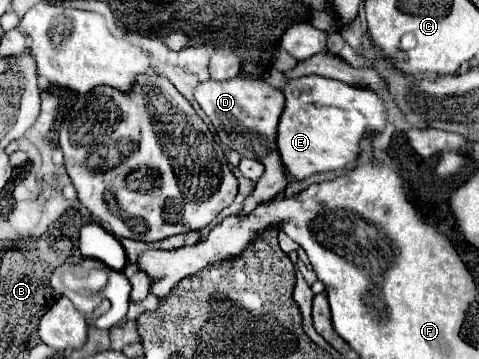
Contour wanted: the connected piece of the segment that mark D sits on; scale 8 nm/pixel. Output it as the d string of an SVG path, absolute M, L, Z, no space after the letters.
M235 77L229 81L209 79L209 81L197 85L195 101L201 105L201 109L209 117L211 125L215 127L219 139L229 149L237 151L241 157L257 159L265 165L265 171L255 185L255 191L245 201L239 215L247 215L259 203L265 203L265 201L277 197L279 193L283 193L291 181L291 177L281 161L281 155L277 151L277 125L279 125L279 117L285 107L283 91L269 85L265 79L257 79L257 77Z

